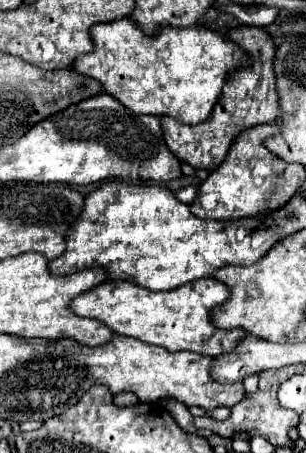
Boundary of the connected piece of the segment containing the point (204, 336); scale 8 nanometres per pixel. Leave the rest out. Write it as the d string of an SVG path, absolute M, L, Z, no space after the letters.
M200 278L168 292L144 290L142 286L138 288L136 284L126 280L108 280L74 298L70 308L80 316L104 322L116 334L132 336L146 344L162 346L170 352L192 350L198 354L218 356L236 350L240 340L246 336L246 330L242 328L218 330L210 318L212 310L228 300L228 294L230 288L226 288L224 282L216 278Z

